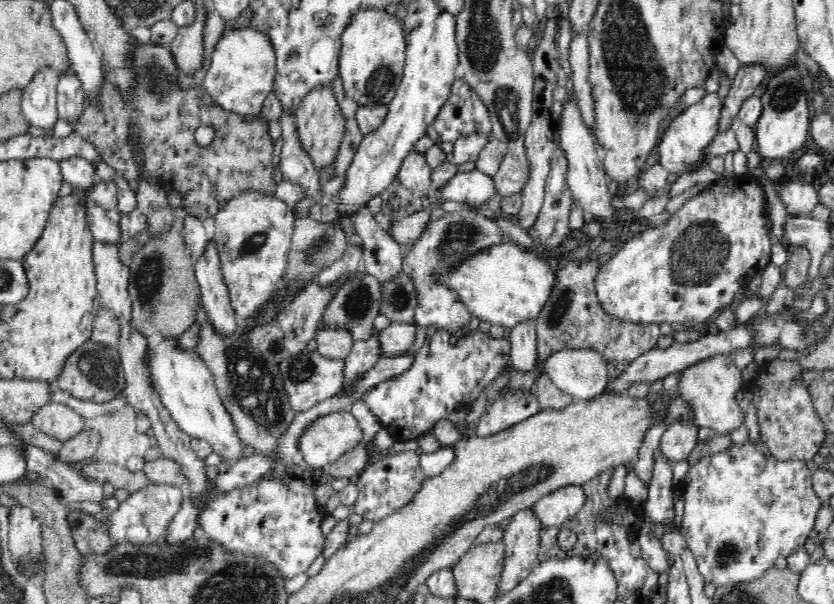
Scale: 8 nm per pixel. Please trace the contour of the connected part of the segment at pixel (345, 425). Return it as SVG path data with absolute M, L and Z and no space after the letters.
M350 409L318 419L300 438L302 456L310 466L322 468L364 443L364 428Z

